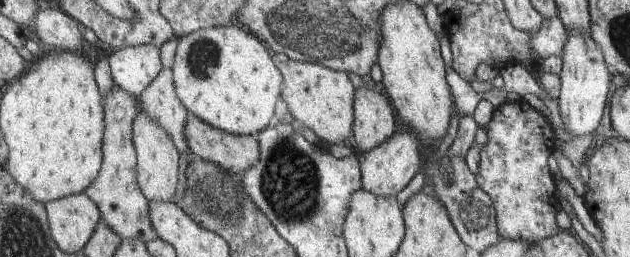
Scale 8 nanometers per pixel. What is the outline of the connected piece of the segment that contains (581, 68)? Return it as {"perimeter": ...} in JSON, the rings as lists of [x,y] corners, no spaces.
{"perimeter":[[[569,33],[567,35],[566,43],[564,43],[563,71],[560,75],[562,86],[559,109],[564,125],[562,131],[570,133],[572,139],[582,136],[582,133],[584,135],[592,133],[600,123],[606,99],[609,99],[610,79],[608,79],[606,65],[599,47],[590,34]]]}

